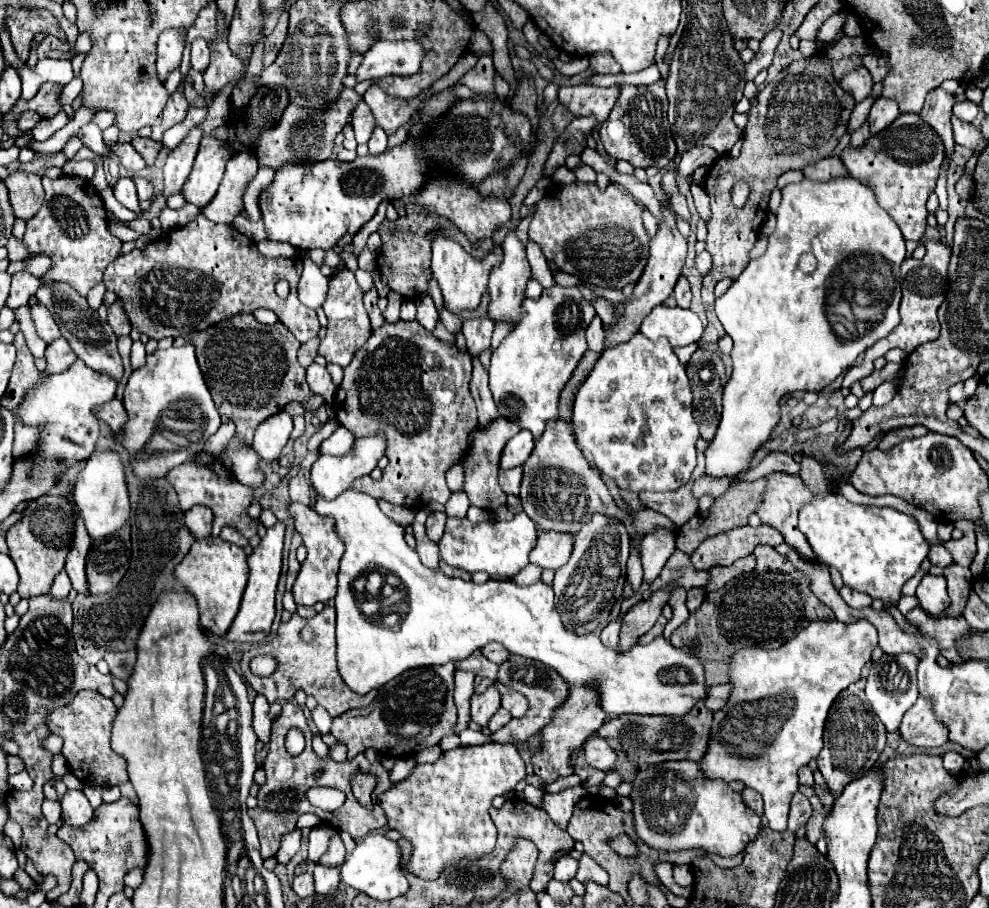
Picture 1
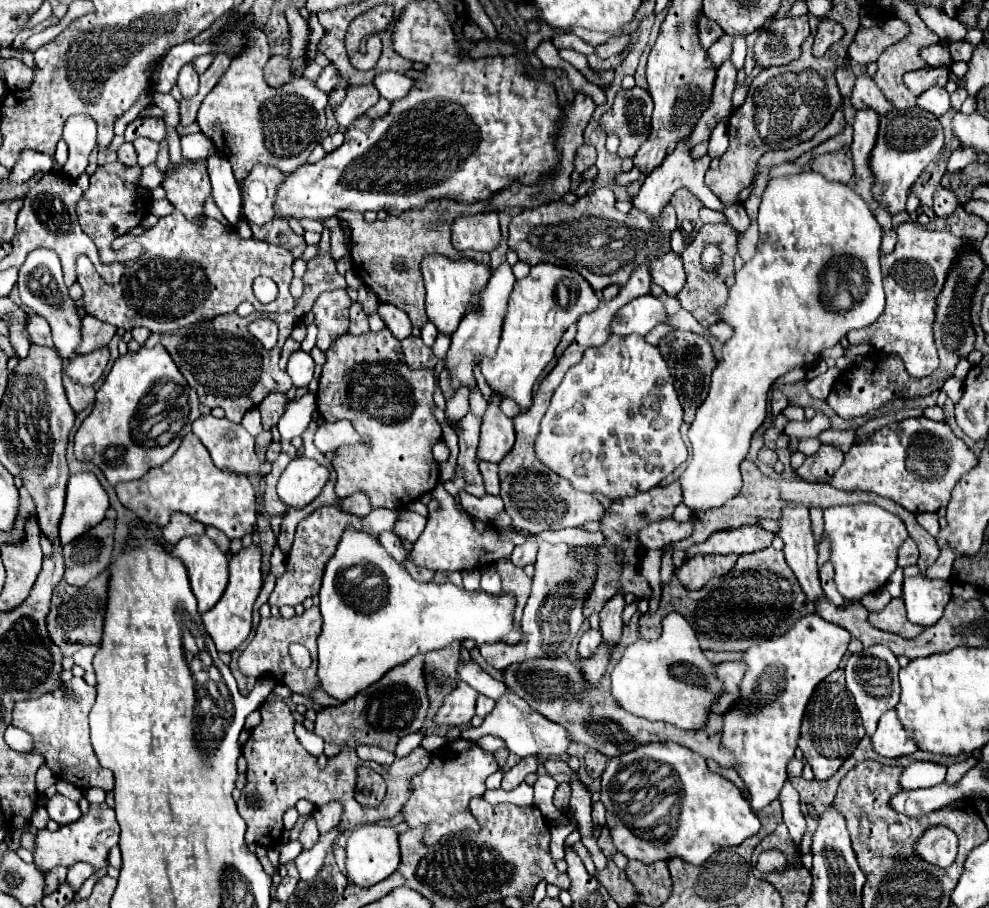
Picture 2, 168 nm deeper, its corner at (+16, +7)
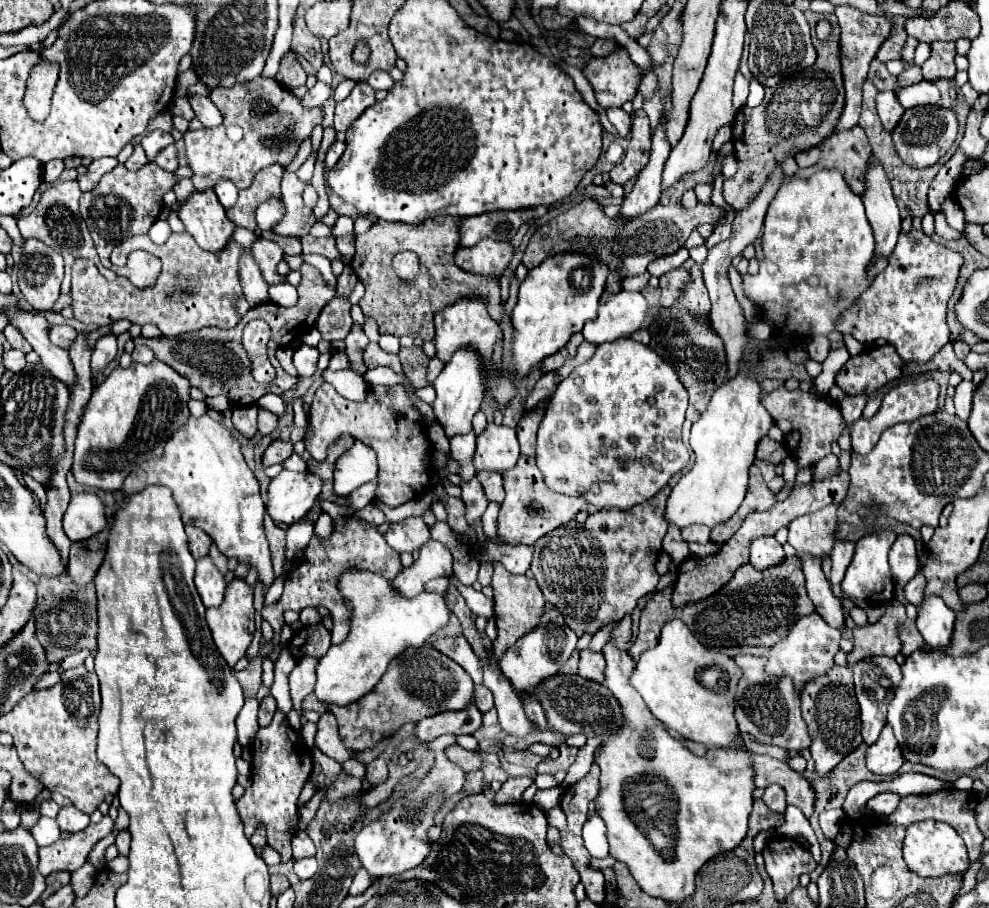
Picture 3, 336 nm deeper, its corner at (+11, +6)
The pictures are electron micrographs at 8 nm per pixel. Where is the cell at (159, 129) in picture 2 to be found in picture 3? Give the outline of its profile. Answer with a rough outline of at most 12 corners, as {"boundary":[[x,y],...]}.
{"boundary":[[161,129],[145,135],[141,147],[153,161],[163,147],[173,145],[171,133]]}

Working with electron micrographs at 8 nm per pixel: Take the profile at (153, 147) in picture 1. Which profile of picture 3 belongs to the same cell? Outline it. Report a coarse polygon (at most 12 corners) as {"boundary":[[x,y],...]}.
{"boundary":[[175,147],[161,149],[155,163],[165,171],[177,169]]}

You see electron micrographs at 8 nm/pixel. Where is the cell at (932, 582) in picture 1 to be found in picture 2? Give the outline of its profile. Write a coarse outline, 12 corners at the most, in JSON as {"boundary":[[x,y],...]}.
{"boundary":[[904,580],[908,620],[932,626],[950,602],[950,582]]}

